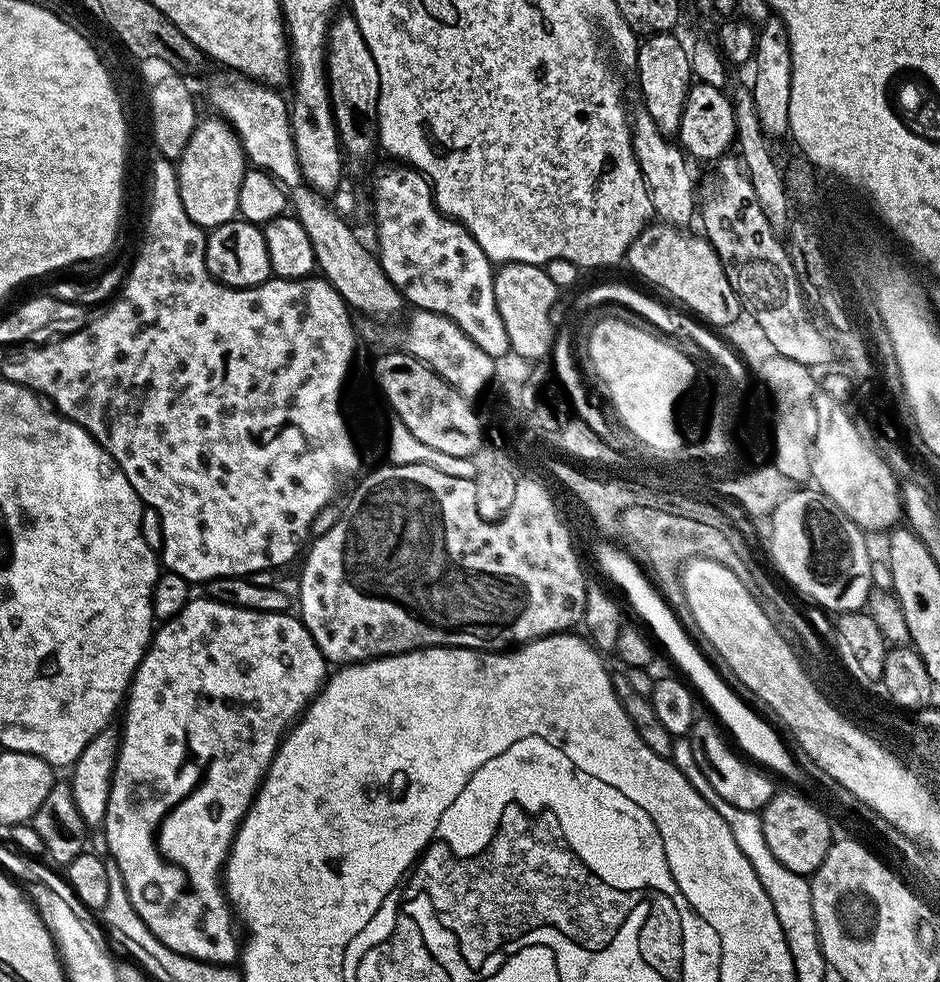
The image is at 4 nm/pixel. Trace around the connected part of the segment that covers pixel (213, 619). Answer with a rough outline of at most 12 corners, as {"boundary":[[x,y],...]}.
{"boundary":[[189,599],[132,683],[102,833],[170,950],[235,965],[222,865],[330,668]]}

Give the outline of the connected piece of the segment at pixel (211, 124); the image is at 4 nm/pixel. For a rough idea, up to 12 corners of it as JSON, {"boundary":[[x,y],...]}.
{"boundary":[[201,119],[176,164],[190,222],[237,219],[244,147]]}

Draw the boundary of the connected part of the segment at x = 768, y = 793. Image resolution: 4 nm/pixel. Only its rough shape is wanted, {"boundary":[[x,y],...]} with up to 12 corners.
{"boundary":[[697,719],[686,737],[706,782],[738,810],[760,812],[773,777],[739,760]]}

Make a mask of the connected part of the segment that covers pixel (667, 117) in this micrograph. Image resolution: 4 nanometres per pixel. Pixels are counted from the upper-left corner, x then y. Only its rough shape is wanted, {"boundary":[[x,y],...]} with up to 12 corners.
{"boundary":[[678,36],[637,47],[642,108],[664,136],[680,131],[693,79]]}

